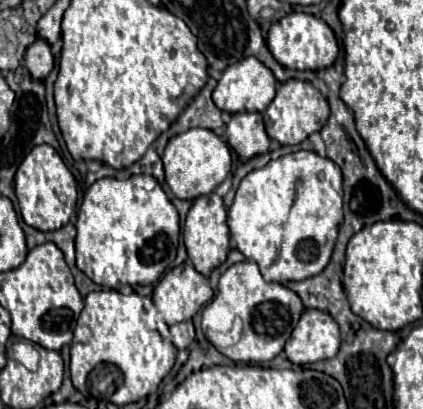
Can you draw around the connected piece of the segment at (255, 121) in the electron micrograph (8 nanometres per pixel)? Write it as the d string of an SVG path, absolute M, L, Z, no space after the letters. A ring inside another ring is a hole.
M235 113L227 123L227 143L243 159L269 151L269 137L259 113Z

